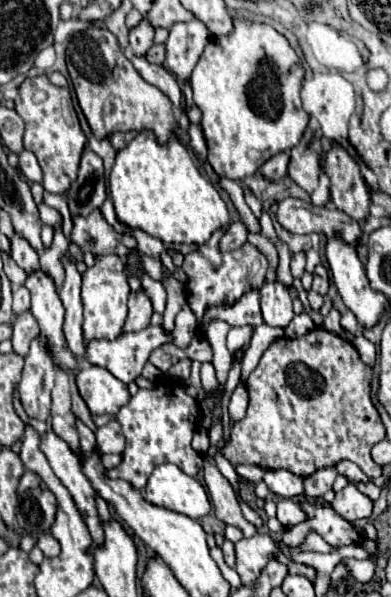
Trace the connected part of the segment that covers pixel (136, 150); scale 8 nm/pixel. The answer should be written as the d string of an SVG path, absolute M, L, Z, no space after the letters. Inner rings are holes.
M151 130L139 132L137 138L117 152L117 160L109 176L109 190L119 220L131 228L147 232L153 238L159 238L163 244L203 244L215 230L229 224L229 210L223 198L211 180L201 174L191 150L187 150L187 146L183 146L177 138L169 138L165 144L159 144Z

